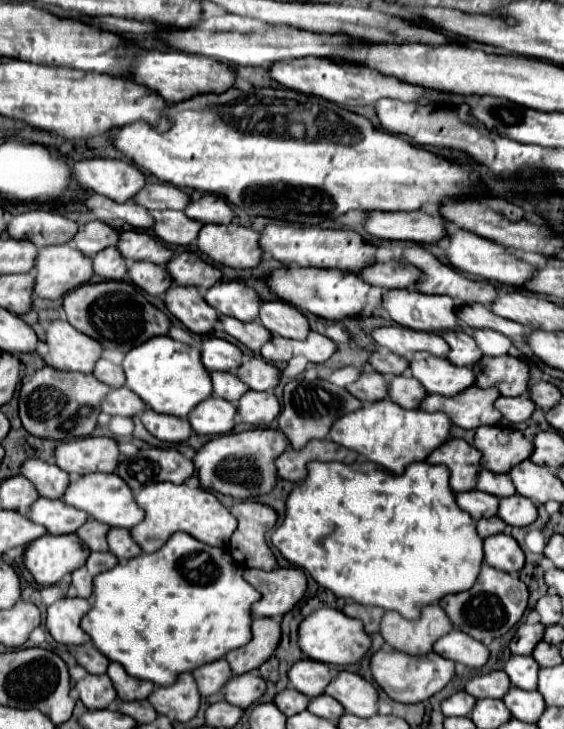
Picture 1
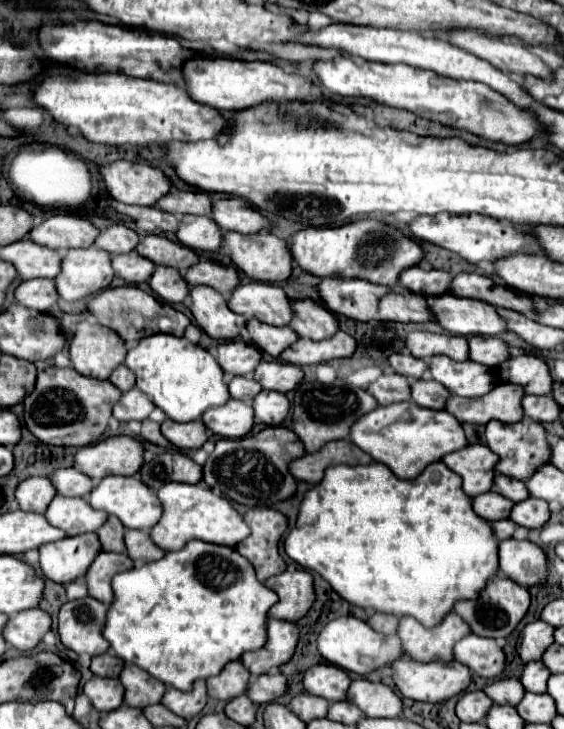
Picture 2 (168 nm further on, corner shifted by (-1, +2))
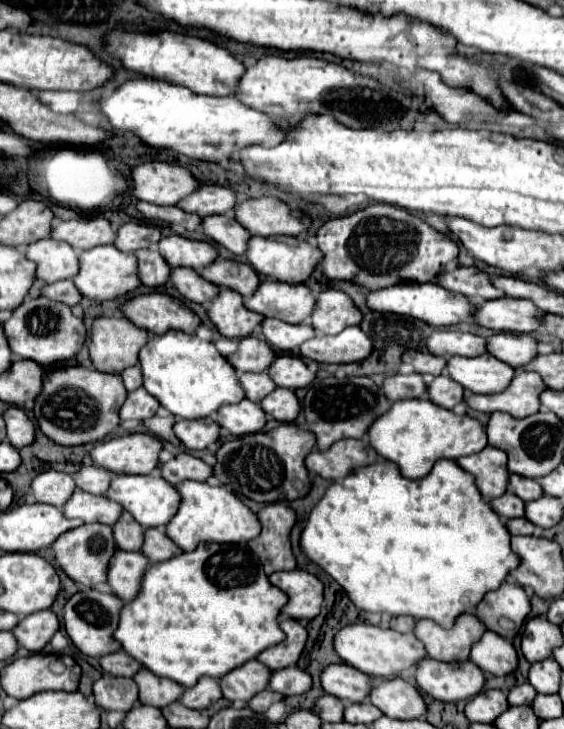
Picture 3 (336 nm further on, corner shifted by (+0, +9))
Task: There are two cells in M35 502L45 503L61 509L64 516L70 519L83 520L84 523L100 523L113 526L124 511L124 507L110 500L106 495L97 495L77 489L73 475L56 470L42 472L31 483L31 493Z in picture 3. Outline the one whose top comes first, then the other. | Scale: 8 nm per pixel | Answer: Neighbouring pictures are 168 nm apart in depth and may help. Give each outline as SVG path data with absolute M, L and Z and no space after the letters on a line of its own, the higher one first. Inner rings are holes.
M51 469L34 478L30 494L36 499L35 502L61 509L76 490L77 486L73 480L73 475Z
M77 489L61 508L64 516L83 520L84 523L100 523L113 526L124 511L124 507L106 495L97 495Z

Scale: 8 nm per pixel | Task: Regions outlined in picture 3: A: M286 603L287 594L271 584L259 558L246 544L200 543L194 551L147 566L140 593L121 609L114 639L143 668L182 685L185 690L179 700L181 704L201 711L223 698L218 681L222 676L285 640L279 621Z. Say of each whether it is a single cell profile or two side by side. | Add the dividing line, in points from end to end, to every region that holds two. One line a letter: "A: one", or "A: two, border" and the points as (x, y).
A: two, border (217, 680), (211, 676), (204, 675), (195, 684), (185, 689)

